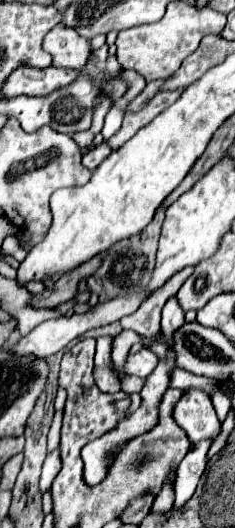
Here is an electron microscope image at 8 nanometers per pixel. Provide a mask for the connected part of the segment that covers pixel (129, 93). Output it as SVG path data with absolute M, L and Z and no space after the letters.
M122 71L122 75L120 75L120 77L128 83L126 93L122 95L122 105L126 105L126 103L130 103L130 101L132 101L132 97L136 97L138 93L142 93L142 91L144 91L146 79L144 79L140 73L136 73L136 71Z

